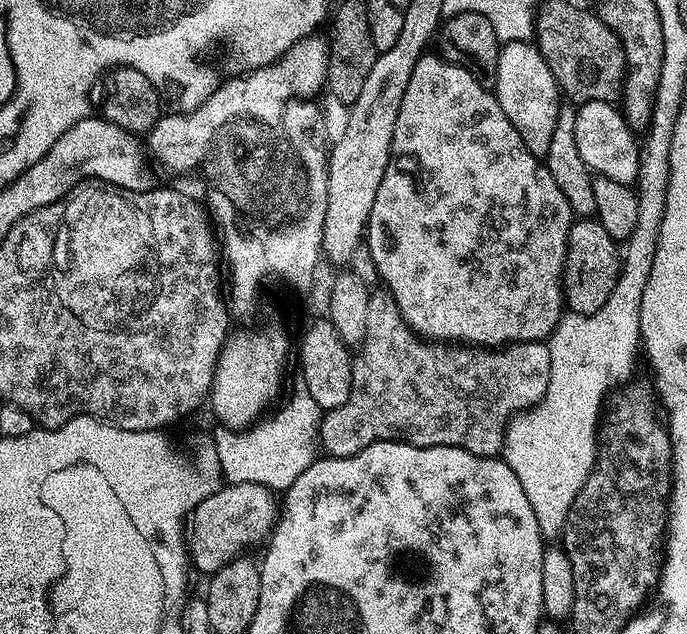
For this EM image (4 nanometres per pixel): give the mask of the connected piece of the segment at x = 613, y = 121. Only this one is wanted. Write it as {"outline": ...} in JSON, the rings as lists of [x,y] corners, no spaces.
{"outline":[[[586,102],[576,108],[576,122],[574,124],[574,140],[578,142],[578,154],[582,154],[582,162],[591,168],[596,176],[605,176],[613,182],[635,185],[638,178],[638,162],[640,161],[640,144],[637,133],[624,119],[623,111],[616,104],[606,102]]]}

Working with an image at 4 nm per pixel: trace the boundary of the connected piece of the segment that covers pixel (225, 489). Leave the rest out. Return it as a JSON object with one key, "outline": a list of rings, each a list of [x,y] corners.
{"outline":[[[225,483],[198,502],[191,516],[187,517],[186,547],[191,567],[205,574],[217,572],[231,560],[237,559],[247,544],[267,541],[277,519],[278,500],[271,488],[250,483]]]}

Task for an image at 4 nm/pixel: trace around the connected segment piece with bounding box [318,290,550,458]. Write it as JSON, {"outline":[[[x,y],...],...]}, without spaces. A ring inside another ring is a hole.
{"outline":[[[373,291],[370,295],[370,310],[366,314],[366,338],[361,345],[361,354],[355,359],[352,366],[352,389],[350,390],[350,398],[346,398],[346,402],[342,402],[342,406],[338,406],[334,410],[324,412],[320,421],[320,431],[318,433],[318,444],[321,449],[324,448],[329,457],[338,456],[356,456],[362,450],[366,450],[366,446],[370,446],[374,442],[382,442],[383,440],[401,440],[406,444],[413,444],[419,448],[433,448],[434,446],[450,446],[451,448],[461,448],[475,456],[490,456],[493,458],[501,455],[504,447],[504,434],[508,427],[508,421],[513,416],[519,416],[521,412],[526,412],[530,408],[535,408],[540,403],[541,398],[546,394],[546,390],[550,386],[550,350],[547,343],[532,341],[526,344],[509,344],[502,346],[497,350],[479,350],[476,348],[461,348],[458,346],[447,346],[442,342],[425,342],[421,337],[417,336],[408,324],[400,317],[400,311],[395,302],[387,291]]]}

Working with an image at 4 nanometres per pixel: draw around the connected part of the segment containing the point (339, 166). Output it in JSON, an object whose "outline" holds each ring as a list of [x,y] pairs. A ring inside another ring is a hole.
{"outline":[[[370,66],[370,75],[362,86],[362,94],[347,109],[348,125],[340,132],[340,137],[335,137],[331,145],[331,156],[329,158],[329,186],[327,187],[327,207],[324,233],[322,234],[323,251],[325,261],[332,264],[346,264],[348,266],[356,256],[356,251],[361,251],[366,240],[368,230],[368,219],[370,210],[374,210],[374,197],[378,194],[378,186],[382,186],[382,174],[386,174],[386,166],[392,157],[392,139],[394,138],[394,122],[398,122],[398,106],[402,106],[402,94],[406,94],[406,86],[410,82],[410,74],[414,74],[414,68],[406,66],[406,78],[404,82],[390,92],[390,86],[384,84],[384,74],[388,70],[378,70]]]}

